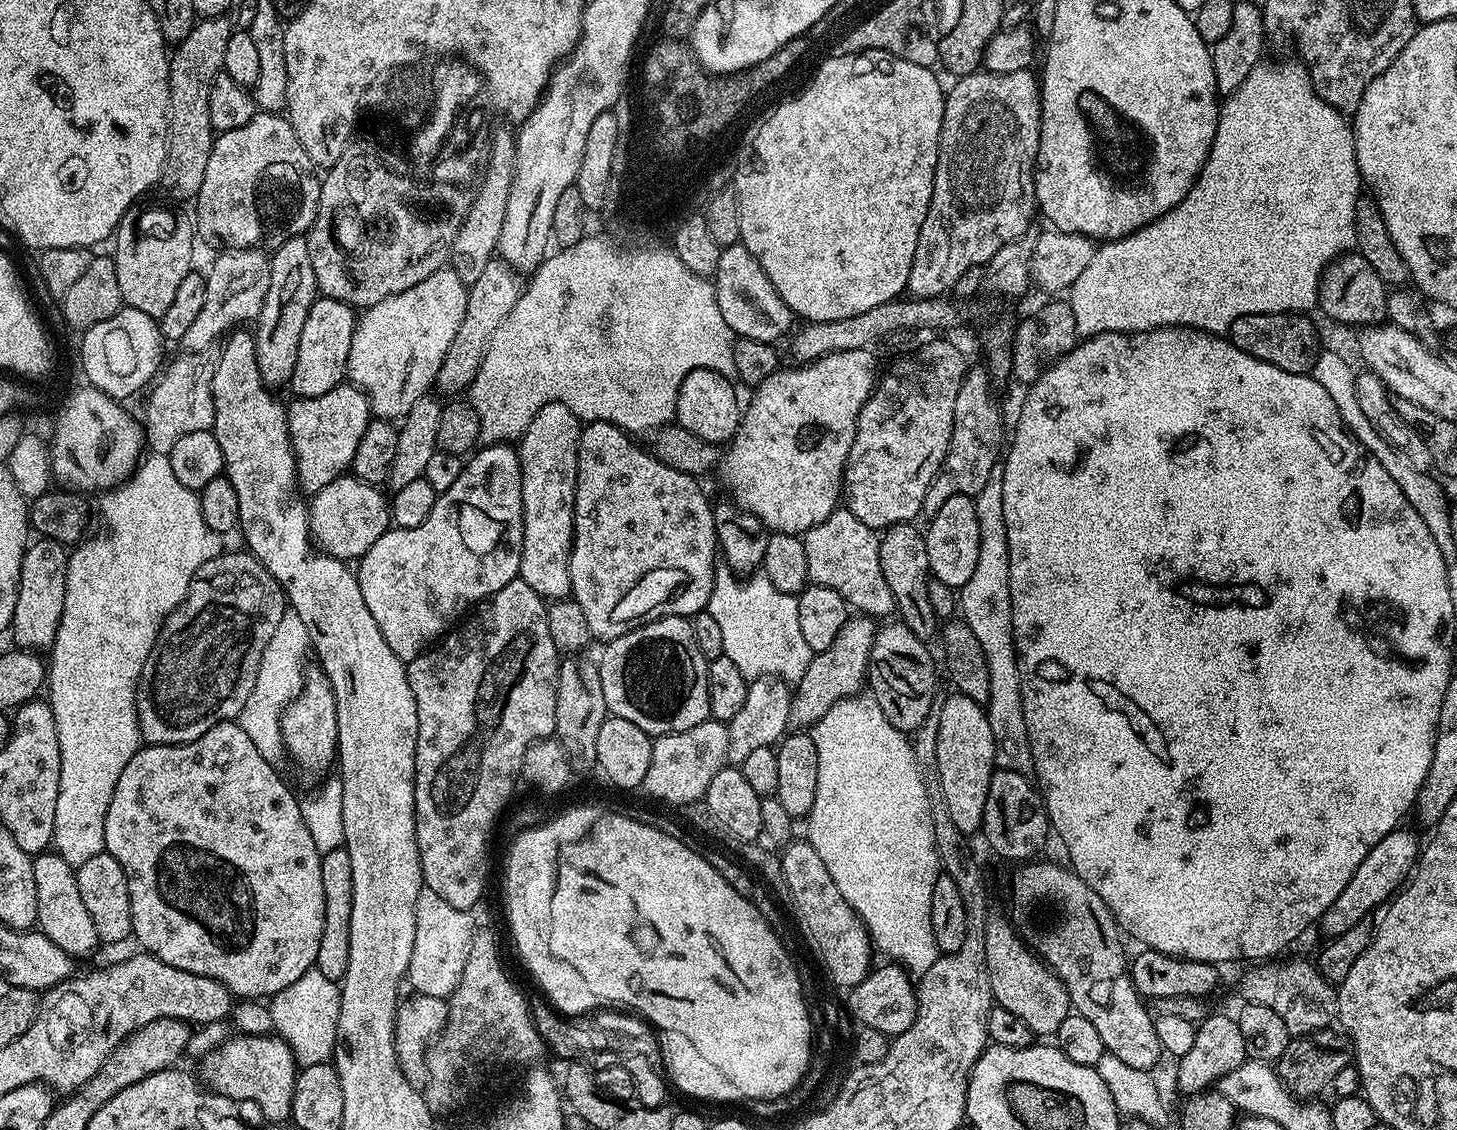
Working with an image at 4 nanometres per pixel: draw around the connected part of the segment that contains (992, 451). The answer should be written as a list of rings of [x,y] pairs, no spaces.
[[[979,367],[967,369],[962,390],[958,390],[958,398],[954,398],[954,430],[950,434],[950,446],[944,465],[940,467],[940,472],[926,490],[922,509],[925,517],[930,518],[938,514],[945,502],[955,496],[975,498],[982,486],[986,486],[990,470],[994,470],[1001,459],[1002,449],[1006,444],[1004,420],[1000,417],[1000,408],[996,405],[995,398],[992,397],[994,384],[990,379],[990,373],[987,367]]]

